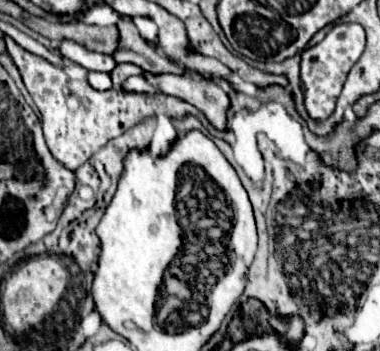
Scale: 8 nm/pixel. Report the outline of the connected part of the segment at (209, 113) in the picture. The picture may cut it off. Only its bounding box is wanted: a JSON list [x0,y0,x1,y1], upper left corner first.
[145,72,231,130]

